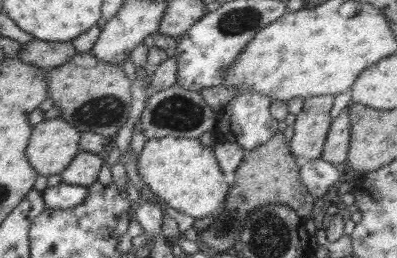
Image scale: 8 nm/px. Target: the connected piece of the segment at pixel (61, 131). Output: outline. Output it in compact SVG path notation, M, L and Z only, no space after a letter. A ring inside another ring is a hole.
M62 116L42 120L33 126L29 143L26 147L26 156L35 168L38 175L49 177L60 173L71 163L71 160L79 153L79 139L81 131L74 125L67 123Z

